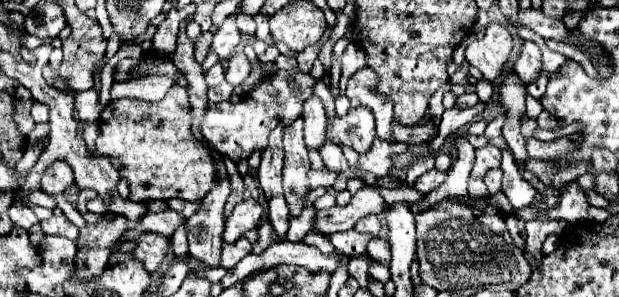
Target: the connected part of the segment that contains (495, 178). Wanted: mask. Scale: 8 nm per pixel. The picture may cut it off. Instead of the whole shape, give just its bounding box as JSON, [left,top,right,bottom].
[485,168,503,194]

